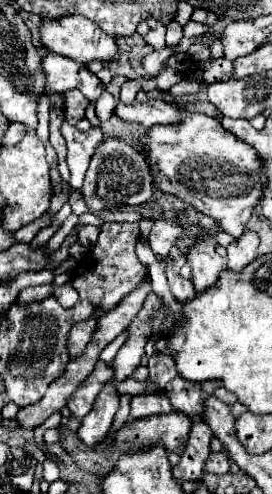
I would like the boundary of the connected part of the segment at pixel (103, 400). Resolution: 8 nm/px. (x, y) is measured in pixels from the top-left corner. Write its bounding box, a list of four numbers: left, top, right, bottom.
[77,385,119,445]

